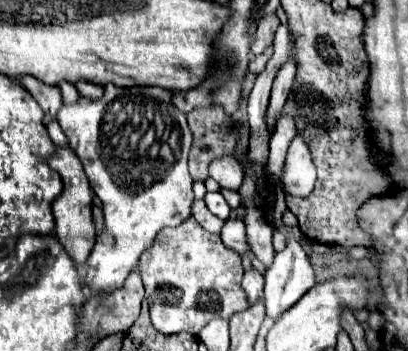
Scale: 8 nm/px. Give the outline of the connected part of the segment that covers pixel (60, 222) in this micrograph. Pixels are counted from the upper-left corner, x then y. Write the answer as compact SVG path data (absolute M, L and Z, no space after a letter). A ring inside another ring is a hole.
M55 146L55 152L49 158L49 166L61 176L63 180L63 194L57 196L53 202L53 216L55 216L55 236L57 240L65 246L69 256L77 262L83 264L87 256L91 254L95 246L95 224L91 218L91 202L93 202L93 190L89 186L89 180L83 172L83 164L77 158L77 154L67 148L67 146Z

